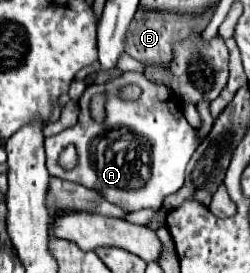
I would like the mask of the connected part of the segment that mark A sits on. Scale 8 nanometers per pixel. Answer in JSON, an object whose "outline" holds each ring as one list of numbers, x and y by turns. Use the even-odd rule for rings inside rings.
{"outline":[[124,72,102,86,90,84,78,104,78,124,46,138,46,164,50,176,96,190,104,200,120,206,124,212,142,208,160,210,162,200,182,188,186,164,198,148,198,132,186,122,182,102,176,100,170,86,150,82,138,72],[126,84,138,84,142,88,142,96,136,102,118,98,120,88],[98,92,106,92,104,122,96,122,90,116,90,98],[66,146,74,146,78,152,78,164,72,170,64,170,58,164,58,158]]}

